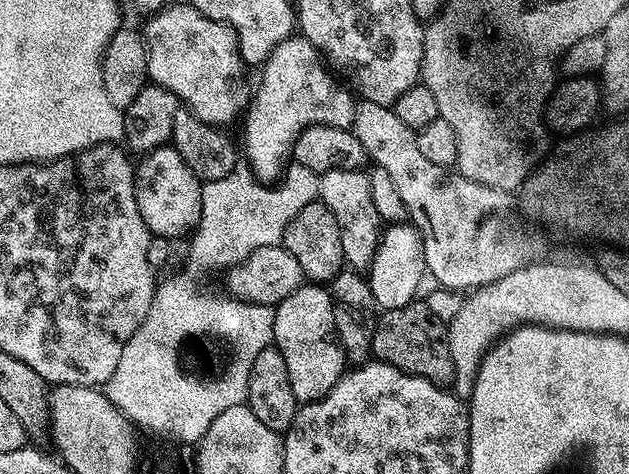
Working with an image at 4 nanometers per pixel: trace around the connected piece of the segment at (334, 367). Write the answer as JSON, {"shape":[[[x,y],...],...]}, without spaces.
{"shape":[[[305,282],[290,298],[275,305],[274,311],[272,339],[286,361],[294,398],[300,404],[321,400],[334,390],[334,382],[346,371],[346,359],[336,336],[332,293],[319,283]]]}

